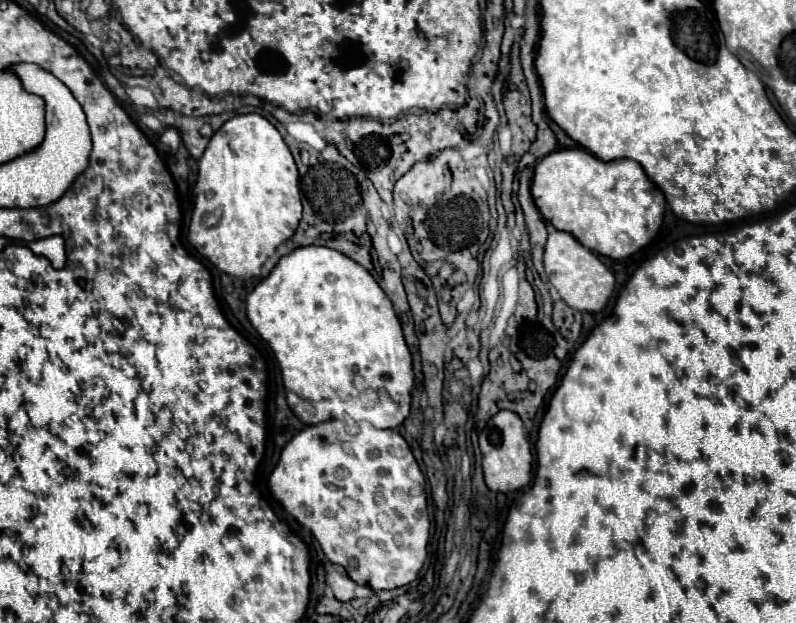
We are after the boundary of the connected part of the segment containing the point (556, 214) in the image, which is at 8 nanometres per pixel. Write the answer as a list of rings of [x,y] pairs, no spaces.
[[[557,149],[535,165],[531,197],[555,229],[571,233],[587,249],[625,259],[643,249],[659,231],[665,197],[633,159],[605,163],[585,149]]]

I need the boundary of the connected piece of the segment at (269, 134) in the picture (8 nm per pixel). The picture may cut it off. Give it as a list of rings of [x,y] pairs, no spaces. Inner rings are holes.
[[[259,113],[235,115],[225,121],[219,131],[209,139],[209,145],[199,159],[199,175],[195,183],[195,209],[191,215],[191,227],[187,241],[197,249],[201,257],[207,257],[219,271],[235,277],[243,277],[257,271],[273,251],[287,241],[302,218],[302,194],[300,175],[295,159],[283,141],[281,133]],[[213,215],[219,223],[207,225],[205,217]]]

